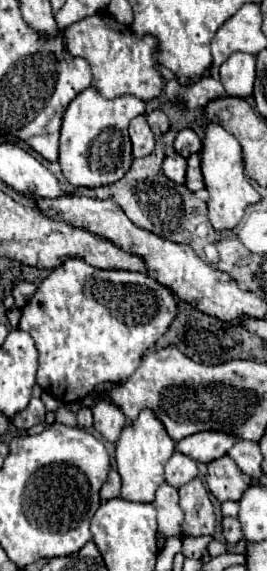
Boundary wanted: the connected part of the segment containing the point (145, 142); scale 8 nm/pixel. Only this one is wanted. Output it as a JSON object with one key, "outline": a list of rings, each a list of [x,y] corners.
{"outline":[[[136,116],[130,122],[130,140],[134,158],[148,156],[154,150],[154,134],[146,122],[146,116]]]}

